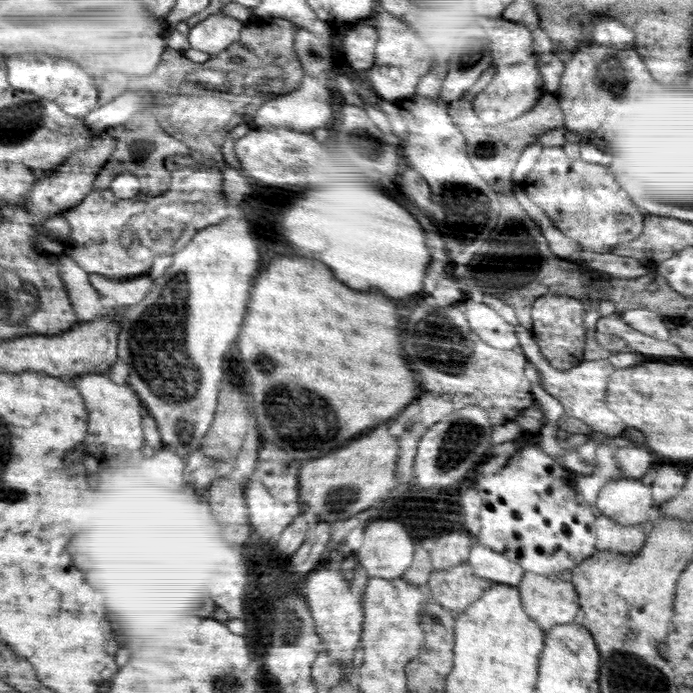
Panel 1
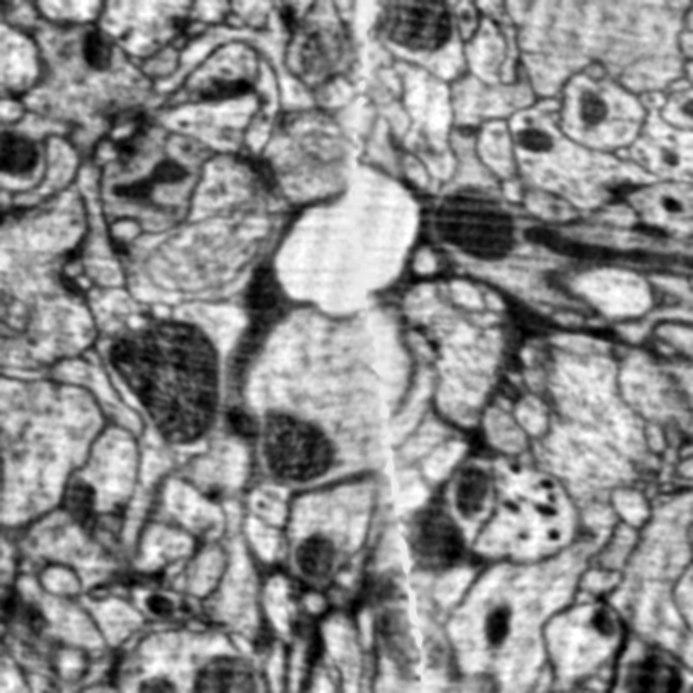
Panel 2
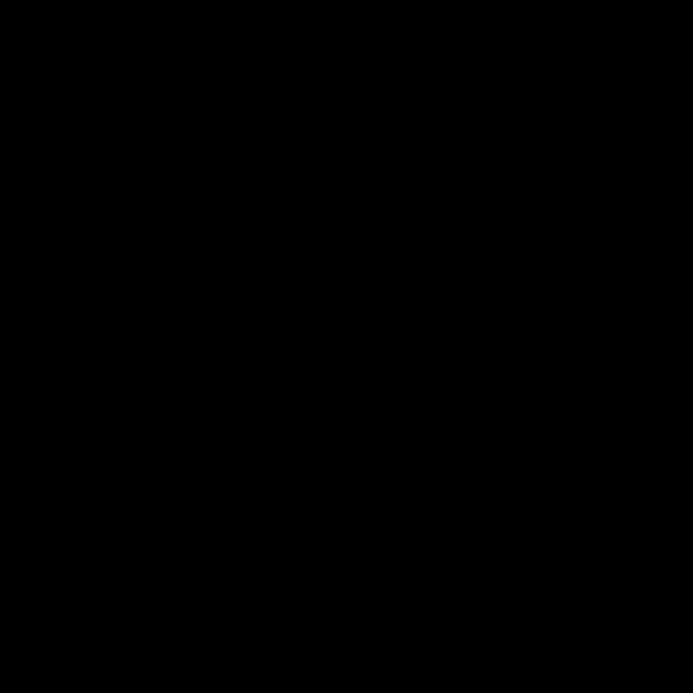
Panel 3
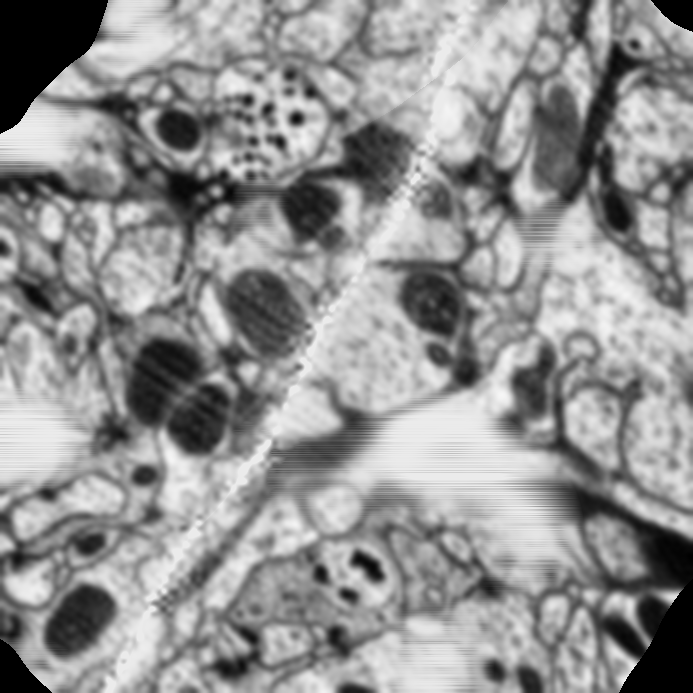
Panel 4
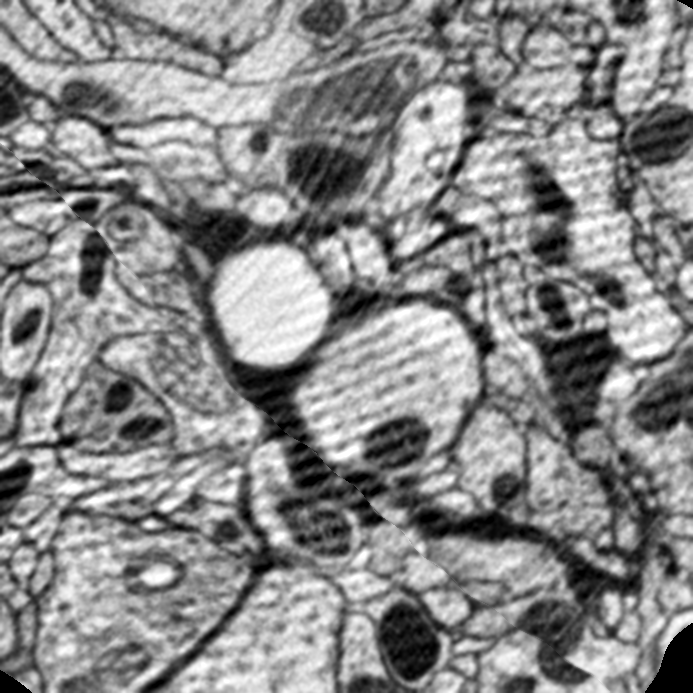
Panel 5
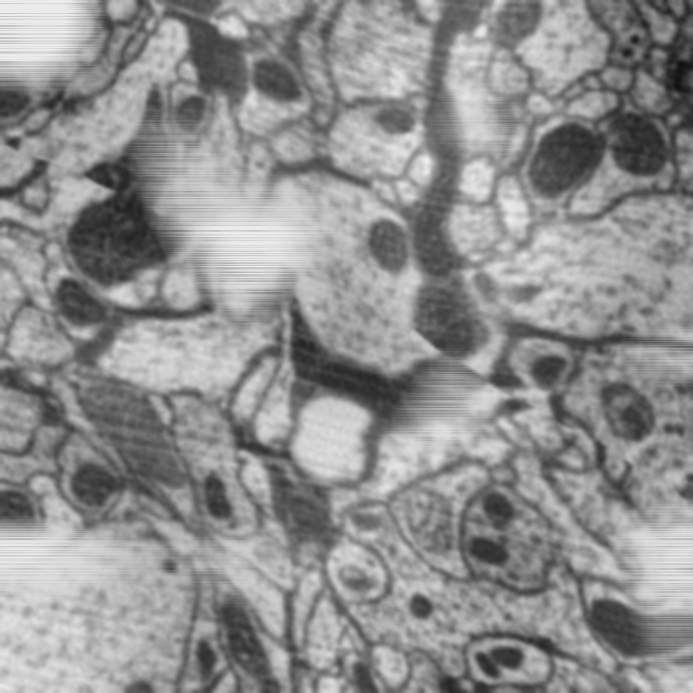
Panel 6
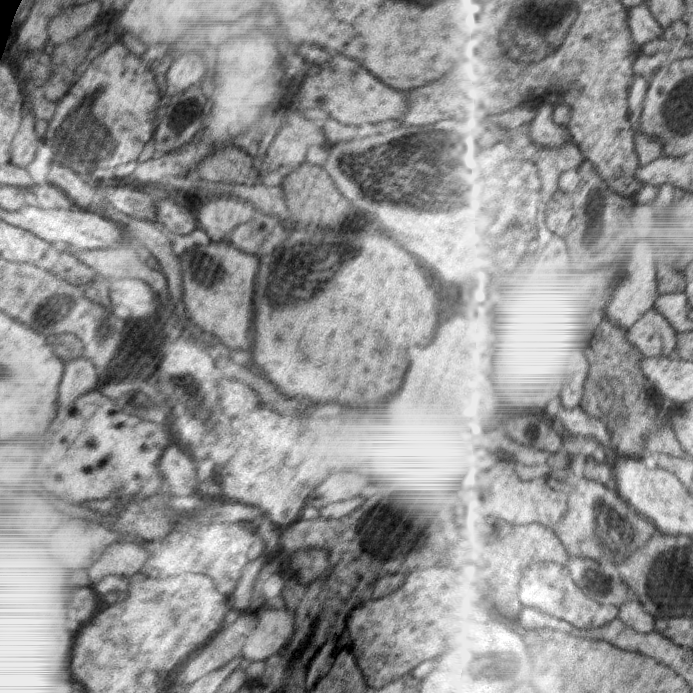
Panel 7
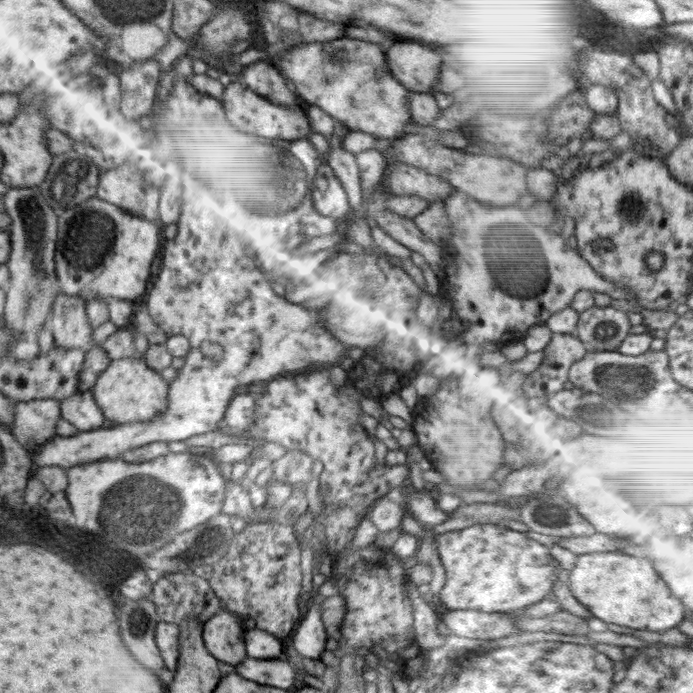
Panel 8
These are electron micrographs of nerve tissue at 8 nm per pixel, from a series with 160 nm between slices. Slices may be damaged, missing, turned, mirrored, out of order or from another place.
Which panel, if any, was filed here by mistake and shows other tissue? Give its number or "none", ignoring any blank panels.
8

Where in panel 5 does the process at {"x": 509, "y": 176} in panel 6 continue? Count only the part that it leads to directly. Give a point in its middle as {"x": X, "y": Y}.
{"x": 358, "y": 586}

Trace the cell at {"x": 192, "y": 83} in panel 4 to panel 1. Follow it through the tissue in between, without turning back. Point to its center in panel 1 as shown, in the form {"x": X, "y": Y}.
{"x": 609, "y": 538}

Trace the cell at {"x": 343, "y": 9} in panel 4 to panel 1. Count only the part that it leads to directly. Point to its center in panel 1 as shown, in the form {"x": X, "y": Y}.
{"x": 545, "y": 600}

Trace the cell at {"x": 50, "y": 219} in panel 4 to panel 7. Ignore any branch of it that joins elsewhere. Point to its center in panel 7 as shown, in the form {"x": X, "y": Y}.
{"x": 273, "y": 629}

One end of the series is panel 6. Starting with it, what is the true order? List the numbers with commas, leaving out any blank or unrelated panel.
6, 5, 2, 7, 1, 4

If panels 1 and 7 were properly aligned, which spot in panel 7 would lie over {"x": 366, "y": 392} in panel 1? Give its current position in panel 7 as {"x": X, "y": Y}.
{"x": 308, "y": 347}

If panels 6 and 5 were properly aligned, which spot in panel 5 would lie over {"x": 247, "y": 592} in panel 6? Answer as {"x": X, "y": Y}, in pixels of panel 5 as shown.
{"x": 175, "y": 111}

